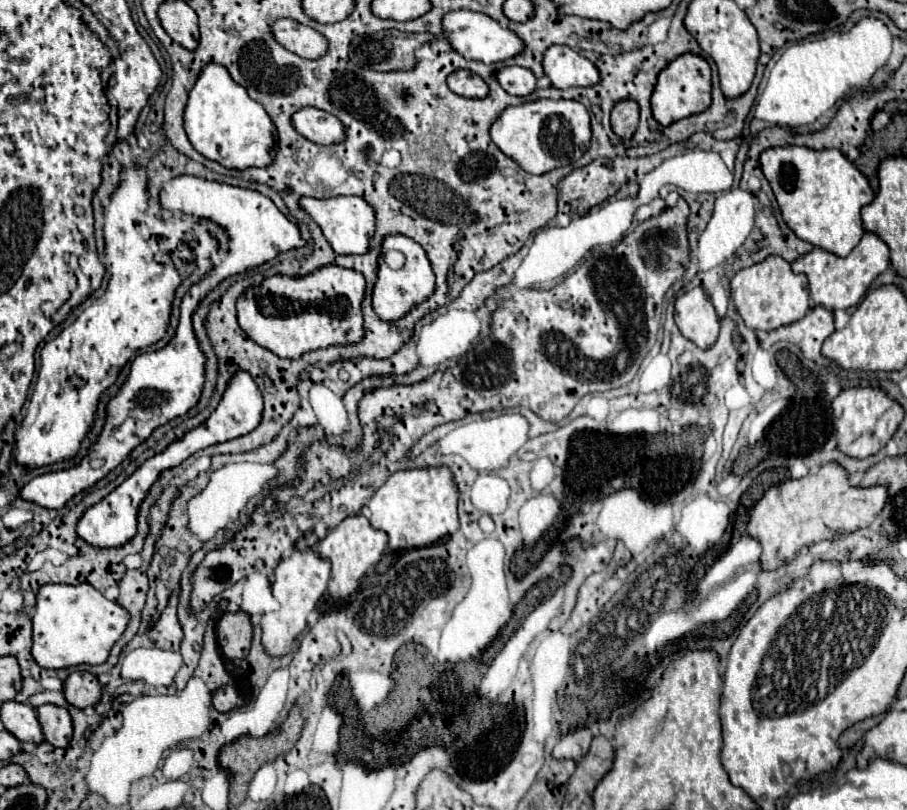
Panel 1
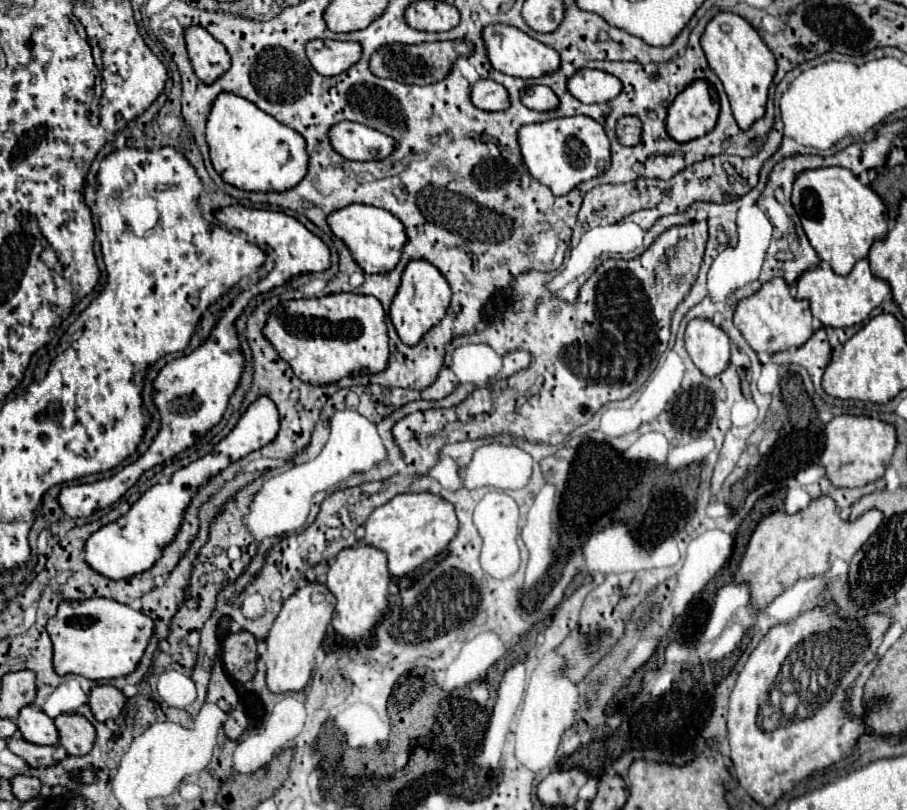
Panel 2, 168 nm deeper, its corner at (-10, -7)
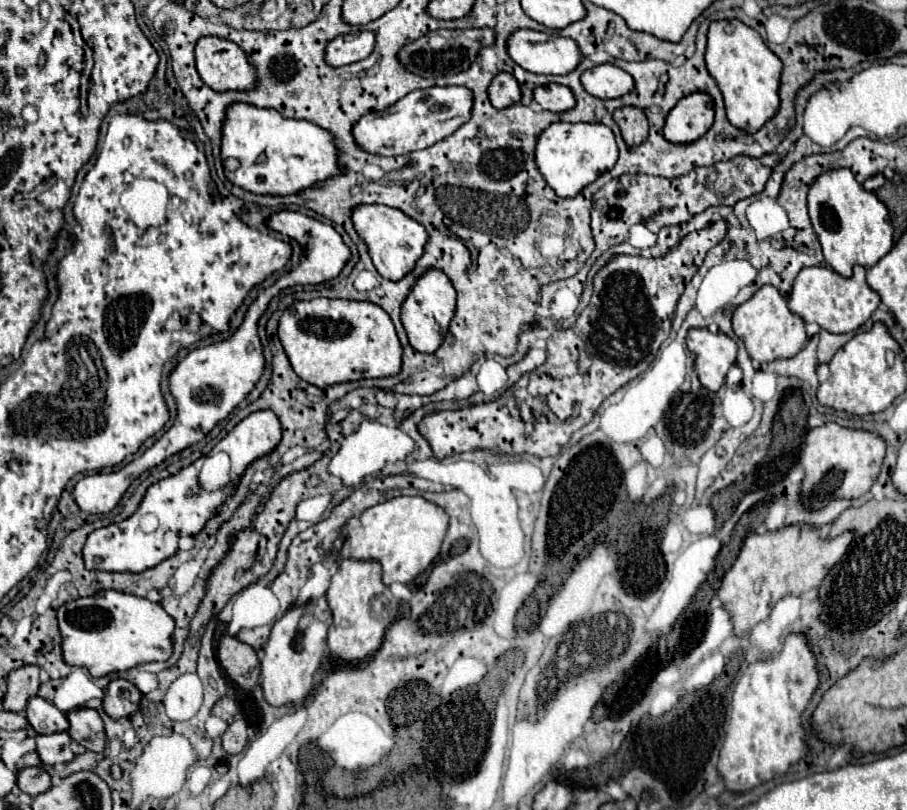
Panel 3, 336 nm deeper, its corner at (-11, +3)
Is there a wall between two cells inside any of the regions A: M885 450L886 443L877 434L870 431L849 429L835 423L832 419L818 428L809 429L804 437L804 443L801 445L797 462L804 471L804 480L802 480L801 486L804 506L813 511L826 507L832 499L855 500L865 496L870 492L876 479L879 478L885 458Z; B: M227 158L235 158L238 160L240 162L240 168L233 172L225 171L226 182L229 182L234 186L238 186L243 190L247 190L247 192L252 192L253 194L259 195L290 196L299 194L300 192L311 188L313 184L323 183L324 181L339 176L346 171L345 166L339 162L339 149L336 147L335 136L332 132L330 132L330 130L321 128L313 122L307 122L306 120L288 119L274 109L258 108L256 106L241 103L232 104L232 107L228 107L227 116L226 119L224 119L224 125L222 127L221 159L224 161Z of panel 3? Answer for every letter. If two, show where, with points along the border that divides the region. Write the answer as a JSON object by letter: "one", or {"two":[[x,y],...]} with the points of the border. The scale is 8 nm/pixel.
{"A":"one","B":"one"}

